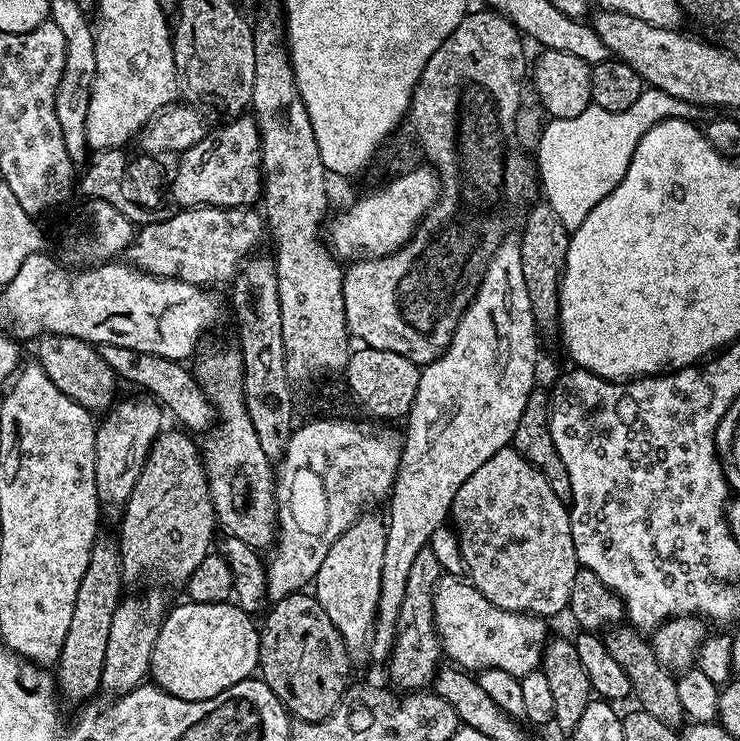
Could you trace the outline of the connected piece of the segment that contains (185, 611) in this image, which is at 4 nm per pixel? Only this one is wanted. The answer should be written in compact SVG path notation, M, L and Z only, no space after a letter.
M186 600L183 603L167 611L159 628L149 668L149 675L156 686L183 701L205 701L249 679L257 671L260 660L260 633L257 623L253 622L255 619L232 602L194 603Z

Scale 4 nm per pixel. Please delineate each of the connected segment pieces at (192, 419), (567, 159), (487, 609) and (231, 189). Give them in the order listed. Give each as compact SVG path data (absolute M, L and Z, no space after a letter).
M99 345L100 357L110 366L121 381L129 380L148 392L157 396L159 403L169 412L172 411L181 420L183 427L189 433L204 434L213 427L214 409L212 403L205 398L195 375L184 369L185 365L179 360L167 360L158 354L146 354L142 350L130 350L126 346Z
M645 87L643 94L630 110L611 112L590 106L574 118L549 119L534 151L538 180L544 183L546 202L554 208L569 230L574 230L622 182L638 142L658 122L669 118L699 121L701 109L687 104L666 90Z
M444 574L436 586L434 618L443 655L465 670L497 668L518 677L537 671L544 657L544 646L550 639L544 625L547 623L527 612L511 612L494 606L494 602L487 600L471 582L461 580L455 575Z
M242 114L235 117L232 124L226 125L218 134L210 152L203 160L200 167L194 172L190 171L190 164L184 160L180 164L173 182L168 186L169 197L177 203L181 209L197 207L216 208L242 208L251 207L259 201L263 191L263 156L261 154L260 132L257 130L256 119L253 115Z

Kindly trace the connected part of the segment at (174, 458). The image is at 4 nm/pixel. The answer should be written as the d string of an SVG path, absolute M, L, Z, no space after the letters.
M161 431L149 450L138 480L134 483L133 492L122 505L124 517L120 520L120 575L125 585L135 580L161 580L164 584L183 585L198 570L202 558L206 558L214 548L218 536L216 511L208 493L208 479L204 473L204 461L201 449L187 431Z

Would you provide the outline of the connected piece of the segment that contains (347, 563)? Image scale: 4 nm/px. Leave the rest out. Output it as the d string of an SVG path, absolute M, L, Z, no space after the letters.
M369 514L360 515L343 534L330 546L330 554L322 561L322 566L318 570L314 581L314 595L316 600L330 614L330 622L342 634L346 642L349 653L367 653L369 643L372 639L372 630L376 626L376 607L380 597L380 582L382 580L382 558L386 554L386 524L383 519Z

